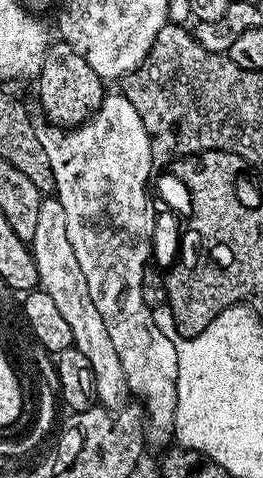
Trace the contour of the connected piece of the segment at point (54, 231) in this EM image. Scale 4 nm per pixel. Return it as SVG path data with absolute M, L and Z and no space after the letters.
M55 198L42 199L31 251L37 267L38 285L44 292L51 294L56 308L71 325L73 347L79 350L79 354L83 354L83 358L87 358L87 362L91 362L91 370L95 374L96 403L110 410L124 408L131 400L127 374L123 374L123 362L119 362L119 354L115 354L111 334L107 334L107 326L95 302L91 302L87 278L83 278L83 270L75 259L75 250L71 250L71 238L67 238L67 214L63 214L63 206Z

